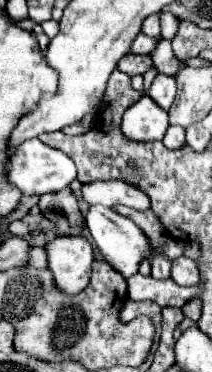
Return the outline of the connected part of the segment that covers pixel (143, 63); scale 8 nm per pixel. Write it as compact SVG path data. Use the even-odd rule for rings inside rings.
M126 54L118 64L118 70L128 74L128 76L144 74L150 68L152 68L152 58L146 56L146 54Z

